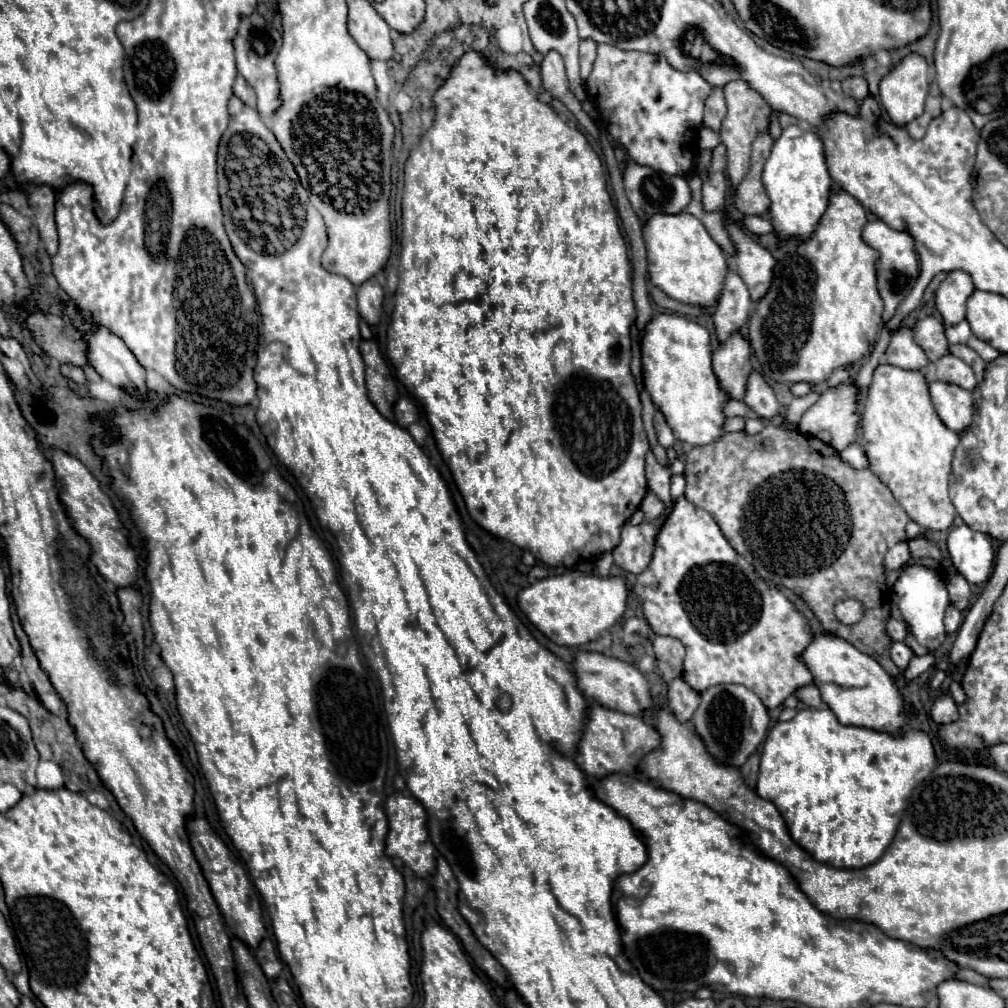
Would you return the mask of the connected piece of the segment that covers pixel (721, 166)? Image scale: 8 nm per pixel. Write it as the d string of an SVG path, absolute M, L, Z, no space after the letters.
M720 142L712 150L712 164L708 168L708 178L704 180L702 186L702 204L704 210L714 212L720 210L724 204L724 194L726 194L726 146Z

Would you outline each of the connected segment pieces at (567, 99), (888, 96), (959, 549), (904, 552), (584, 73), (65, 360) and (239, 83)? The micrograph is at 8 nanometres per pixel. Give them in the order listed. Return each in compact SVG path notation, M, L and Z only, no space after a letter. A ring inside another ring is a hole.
M548 52L540 64L542 68L542 82L544 88L548 92L552 92L552 96L556 96L560 102L564 102L564 106L576 116L576 120L588 130L588 134L592 134L592 138L596 142L600 142L600 130L596 128L596 124L582 112L580 102L572 96L570 88L568 88L568 78L566 78L566 70L564 70L564 60L558 52Z
M910 54L880 82L880 102L892 124L906 126L924 112L930 70L922 56Z
M966 524L956 526L948 534L946 548L950 554L952 566L970 584L984 584L990 578L994 550L986 534L974 532Z
M904 542L896 544L894 548L888 550L886 558L884 558L884 564L886 564L886 570L898 570L902 564L906 564L910 560L910 552L908 552L908 546Z
M582 40L580 42L580 78L586 80L592 72L592 64L596 60L596 42L594 40Z
M36 310L26 316L24 328L32 340L52 358L62 364L86 366L86 344L80 340L80 332L62 316L54 316L44 310Z
M238 76L236 78L236 82L234 82L234 94L246 104L246 106L256 106L256 94L254 94L254 90L246 84L246 80L242 78L242 76Z

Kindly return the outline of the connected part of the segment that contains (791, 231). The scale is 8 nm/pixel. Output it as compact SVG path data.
M790 124L782 130L780 138L772 146L772 154L764 164L762 184L770 196L770 218L776 228L778 238L796 236L798 240L808 238L822 214L828 208L830 192L834 182L826 168L826 154L822 138L812 130L802 130L796 124Z

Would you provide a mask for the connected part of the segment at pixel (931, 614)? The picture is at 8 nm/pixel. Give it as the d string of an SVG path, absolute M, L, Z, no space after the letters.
M904 566L900 580L894 584L894 592L900 598L898 608L902 612L902 618L910 624L918 644L926 646L928 650L938 648L946 636L944 615L950 604L944 578L924 566Z

